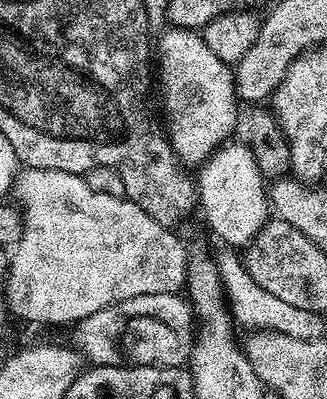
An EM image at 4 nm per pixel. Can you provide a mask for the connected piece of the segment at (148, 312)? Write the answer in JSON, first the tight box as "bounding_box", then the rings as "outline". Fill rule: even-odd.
{"bounding_box":[72,292,195,368],"outline":[[[176,292],[167,294],[139,294],[139,298],[127,298],[123,302],[115,302],[103,310],[95,310],[78,324],[72,325],[72,347],[81,353],[82,357],[93,366],[151,366],[152,368],[179,368],[188,361],[193,352],[193,337],[195,335],[195,317],[193,305],[184,295]]]}

